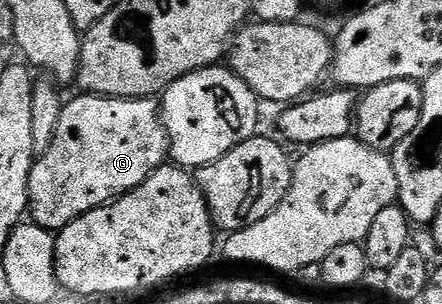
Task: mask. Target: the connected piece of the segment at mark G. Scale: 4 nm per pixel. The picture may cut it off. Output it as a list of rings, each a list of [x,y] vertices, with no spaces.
[[[87,92],[68,98],[60,114],[50,148],[32,164],[28,181],[28,210],[31,221],[58,232],[78,216],[99,206],[106,206],[126,192],[138,188],[169,157],[168,133],[160,119],[160,107],[152,98],[109,98]]]

